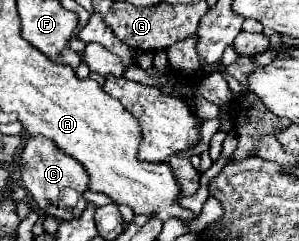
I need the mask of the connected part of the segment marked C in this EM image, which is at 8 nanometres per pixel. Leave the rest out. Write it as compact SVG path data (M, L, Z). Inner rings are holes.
M29 136L23 144L21 154L17 156L17 164L21 166L21 180L25 190L29 190L35 204L47 216L55 216L57 220L71 220L81 216L87 206L83 192L87 190L89 174L77 160L61 154L61 150L55 148L51 140L45 140L43 136Z

